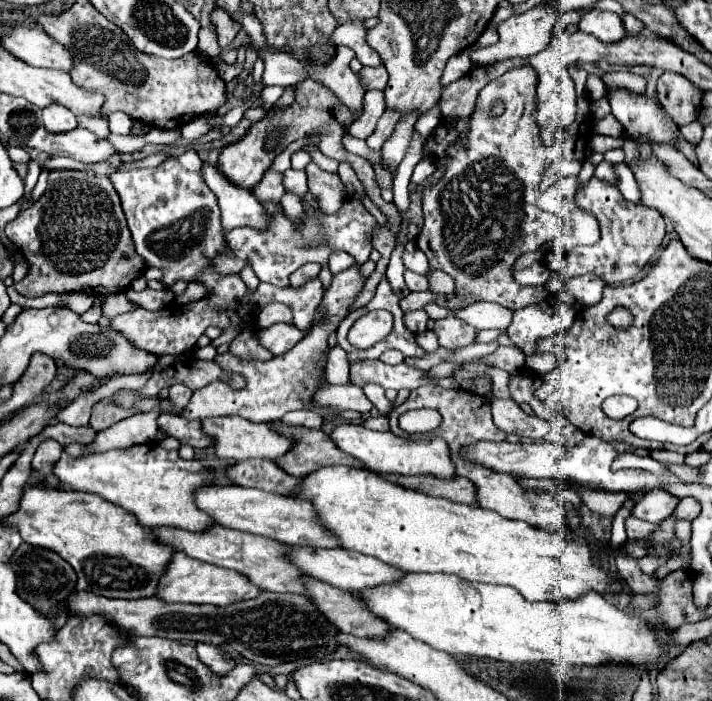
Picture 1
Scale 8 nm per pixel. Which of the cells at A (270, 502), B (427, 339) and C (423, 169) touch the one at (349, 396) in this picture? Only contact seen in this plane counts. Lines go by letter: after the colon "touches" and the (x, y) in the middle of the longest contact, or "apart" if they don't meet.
A: apart
B: apart
C: apart

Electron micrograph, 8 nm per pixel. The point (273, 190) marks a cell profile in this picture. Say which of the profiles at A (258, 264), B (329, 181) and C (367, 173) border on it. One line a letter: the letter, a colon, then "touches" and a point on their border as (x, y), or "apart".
A: touches (272, 202)
B: apart
C: touches (260, 179)

